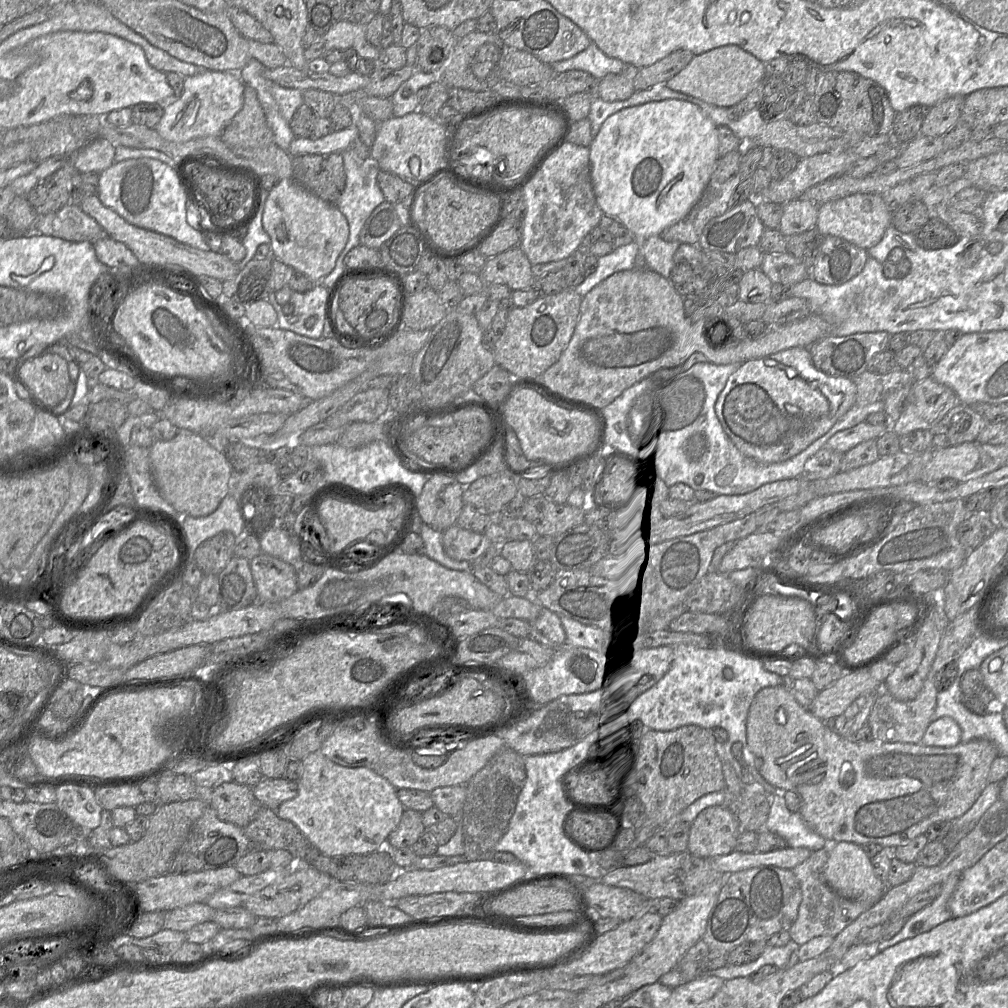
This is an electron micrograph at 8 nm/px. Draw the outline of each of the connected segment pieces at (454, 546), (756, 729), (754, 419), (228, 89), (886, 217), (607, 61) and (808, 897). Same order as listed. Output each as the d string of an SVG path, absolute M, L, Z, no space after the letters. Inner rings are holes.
M456 523L447 528L442 535L445 553L456 560L475 561L492 545L484 533L459 527Z
M783 684L763 688L755 695L748 711L746 735L757 758L757 770L776 789L792 791L800 797L799 813L811 830L828 843L874 843L885 850L893 850L925 833L933 823L962 816L989 783L991 765L1000 755L996 745L987 739L959 742L951 747L926 746L920 742L848 741L801 706Z
M790 348L741 363L716 402L716 415L742 455L758 463L778 464L795 457L825 435L853 407L856 393L852 380L819 371L812 362L808 348Z
M203 70L185 77L181 96L163 103L163 116L154 129L162 138L172 142L220 136L226 125L243 107L244 87L238 73L233 72Z
M857 193L820 204L815 228L823 236L836 236L868 250L881 241L885 230L891 225L891 218L892 212L882 195Z
M595 43L575 56L552 64L556 74L569 70L582 70L592 75L596 80L607 74L616 74L626 68L622 61L607 56Z
M827 849L815 850L812 851L805 861L792 869L801 886L802 901L799 906L797 919L788 932L791 940L799 946L817 936L830 935L836 937L846 926L875 904L848 899L832 890L823 875L827 859Z

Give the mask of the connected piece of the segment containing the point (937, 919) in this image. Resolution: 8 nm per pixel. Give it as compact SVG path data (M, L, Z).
M961 873L951 874L940 887L940 894L928 906L910 916L903 928L892 938L883 940L874 945L875 951L883 951L901 941L913 938L921 933L927 932L937 925L952 919L948 907L948 901L958 883Z

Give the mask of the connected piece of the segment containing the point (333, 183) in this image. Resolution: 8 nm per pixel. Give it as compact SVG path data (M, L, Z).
M342 153L292 157L292 180L323 201L336 204L346 186Z

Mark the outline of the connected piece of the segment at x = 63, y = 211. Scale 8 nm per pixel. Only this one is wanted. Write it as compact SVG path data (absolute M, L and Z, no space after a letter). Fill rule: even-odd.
M67 204L56 212L39 215L34 229L43 235L71 242L95 242L109 237L93 218L75 204Z

